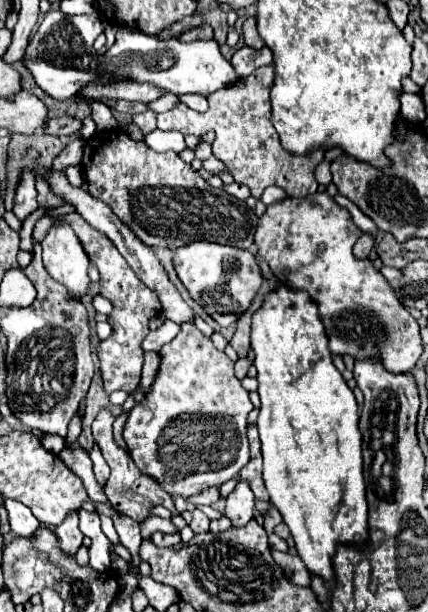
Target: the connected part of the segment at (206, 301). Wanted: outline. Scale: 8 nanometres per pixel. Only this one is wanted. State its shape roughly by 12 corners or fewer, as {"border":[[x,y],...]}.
{"border":[[210,241],[176,249],[192,299],[222,327],[264,281],[250,251]]}

